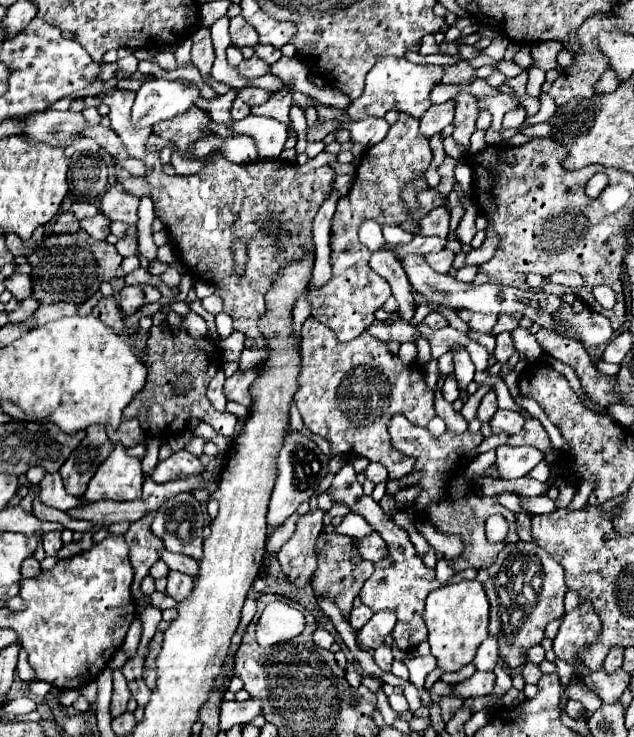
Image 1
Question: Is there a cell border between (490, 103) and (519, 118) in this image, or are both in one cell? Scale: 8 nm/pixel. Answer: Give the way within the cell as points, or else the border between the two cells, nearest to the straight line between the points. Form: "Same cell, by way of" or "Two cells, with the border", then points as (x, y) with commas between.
Two cells, with the border (503, 128), (503, 118), (505, 117), (506, 111), (511, 111), (512, 109), (515, 109), (516, 107), (518, 107), (519, 104)

